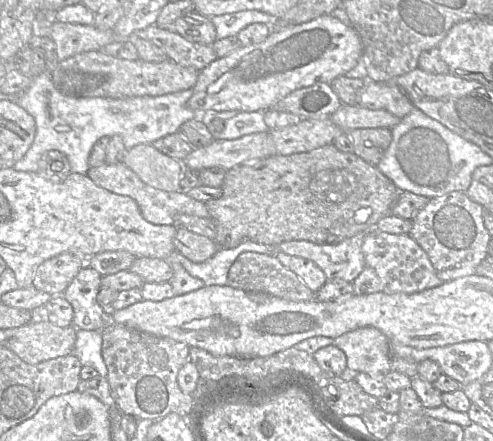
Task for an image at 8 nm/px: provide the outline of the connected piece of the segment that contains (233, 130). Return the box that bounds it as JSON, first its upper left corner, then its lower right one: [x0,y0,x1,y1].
[207,112,268,140]

